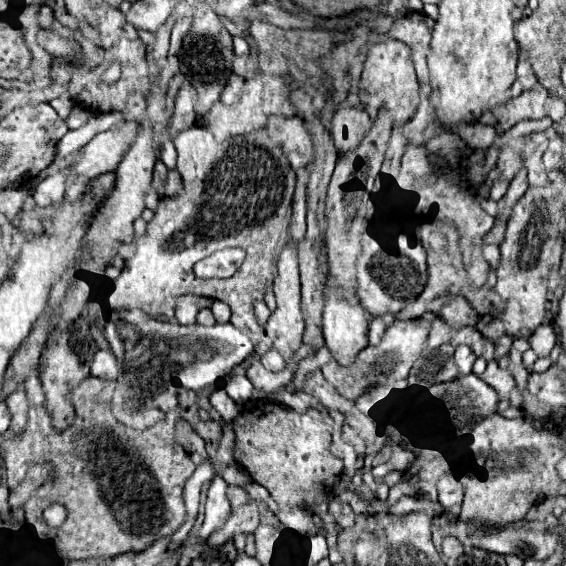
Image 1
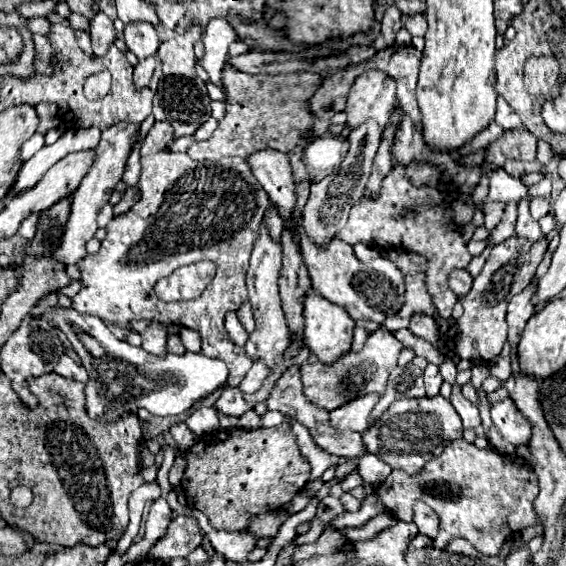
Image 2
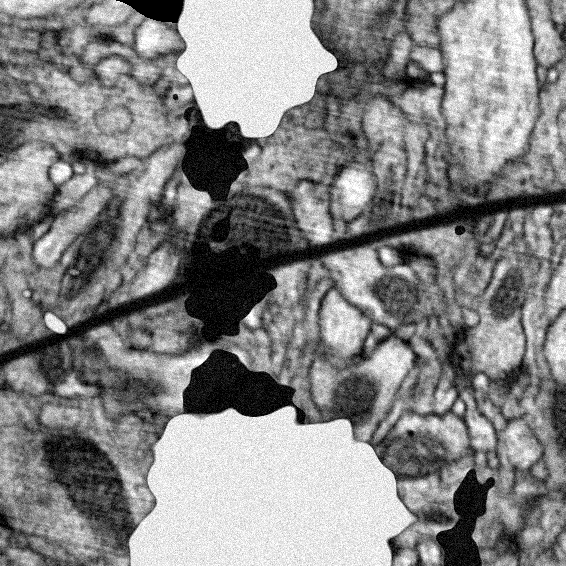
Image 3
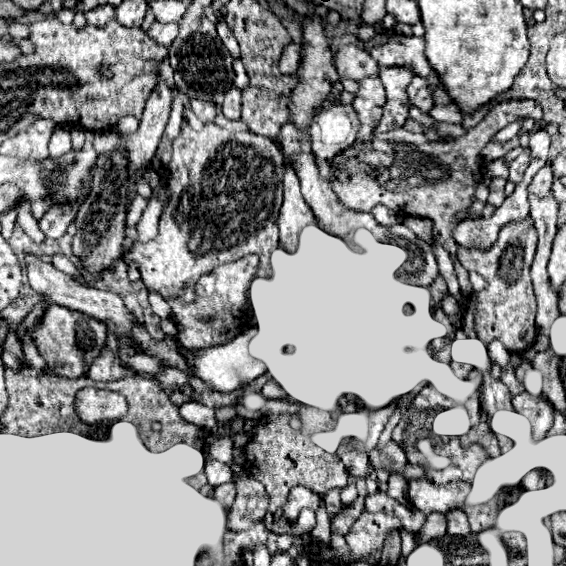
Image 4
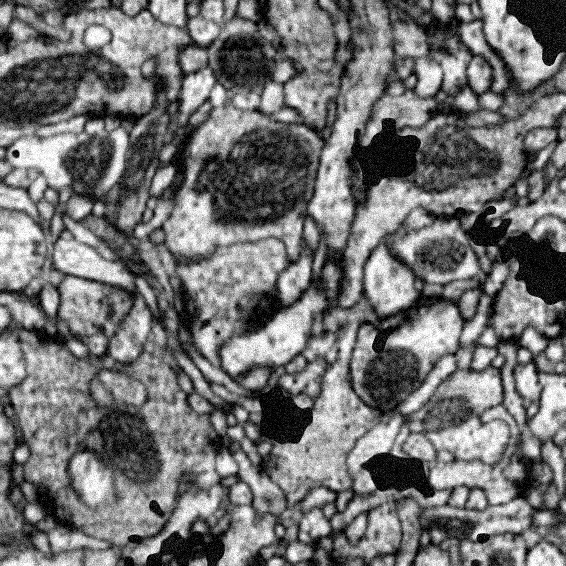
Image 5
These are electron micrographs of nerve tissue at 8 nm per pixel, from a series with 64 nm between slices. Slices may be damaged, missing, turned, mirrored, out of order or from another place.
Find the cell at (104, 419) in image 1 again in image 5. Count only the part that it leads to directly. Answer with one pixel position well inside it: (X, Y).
(151, 450)

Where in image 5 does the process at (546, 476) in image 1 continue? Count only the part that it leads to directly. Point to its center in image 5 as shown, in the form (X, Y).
(472, 474)

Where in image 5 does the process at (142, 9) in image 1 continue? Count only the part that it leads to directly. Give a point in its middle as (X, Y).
(209, 9)

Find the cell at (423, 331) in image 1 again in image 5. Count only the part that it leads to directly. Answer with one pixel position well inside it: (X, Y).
(388, 369)

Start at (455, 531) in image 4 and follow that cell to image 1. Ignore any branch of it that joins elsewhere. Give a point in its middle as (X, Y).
(451, 493)

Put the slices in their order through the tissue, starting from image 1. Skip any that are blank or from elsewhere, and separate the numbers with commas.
1, 2, 3, 4, 5

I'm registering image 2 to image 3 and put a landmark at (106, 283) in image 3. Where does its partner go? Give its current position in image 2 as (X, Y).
(69, 249)

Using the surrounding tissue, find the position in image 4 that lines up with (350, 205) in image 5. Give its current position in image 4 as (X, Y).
(311, 208)

